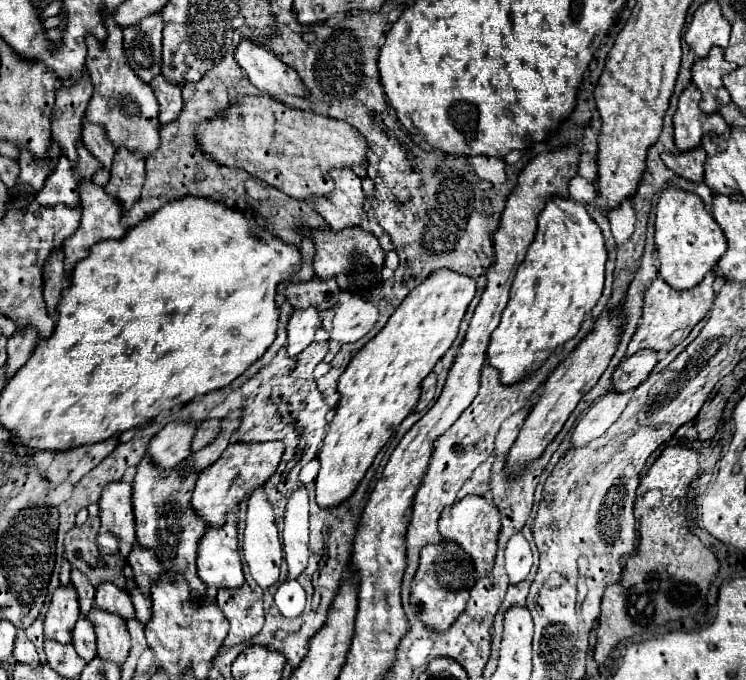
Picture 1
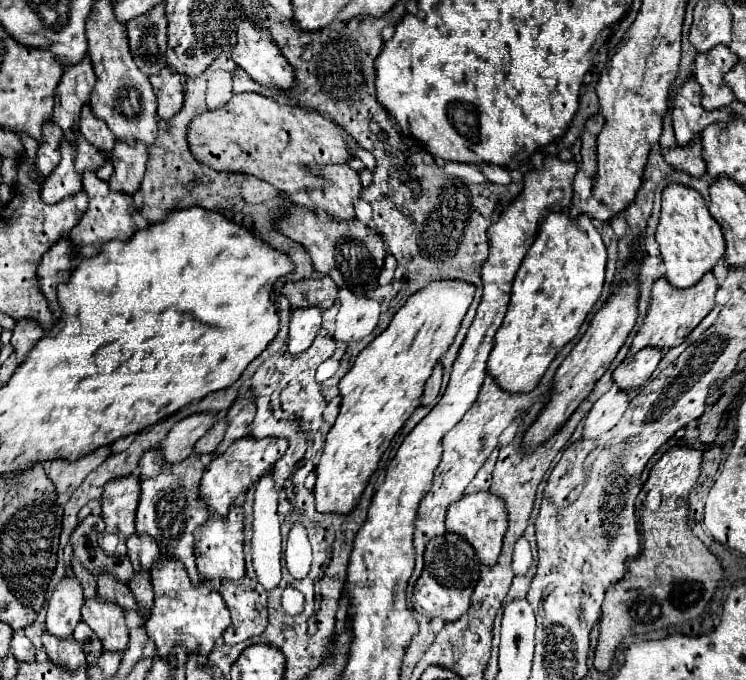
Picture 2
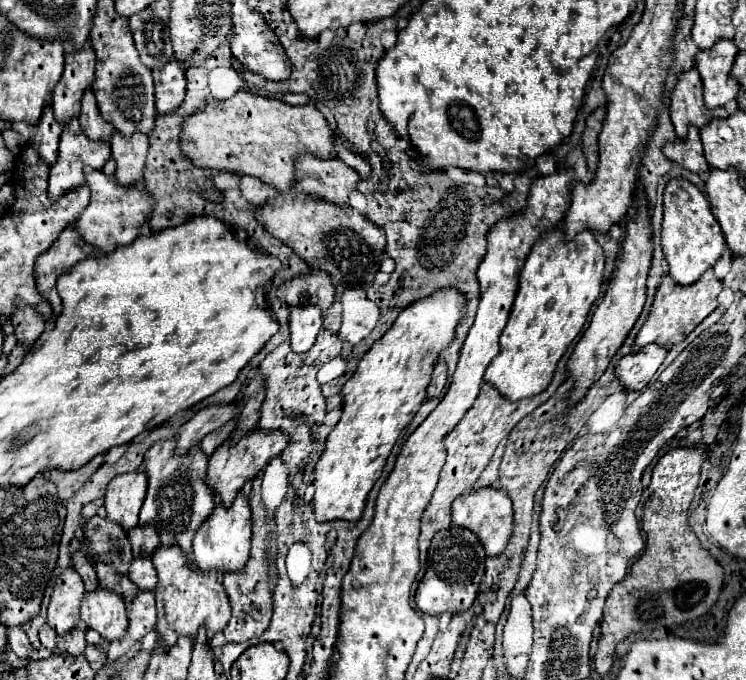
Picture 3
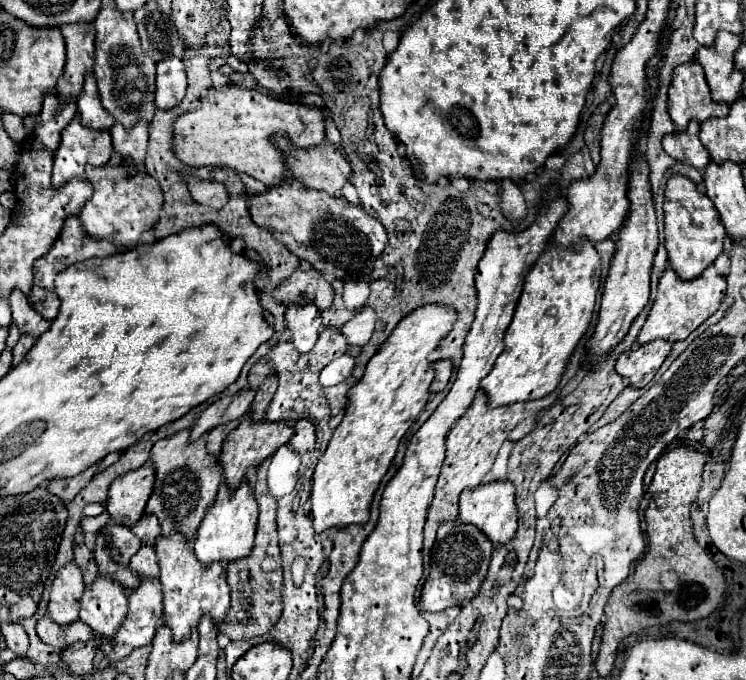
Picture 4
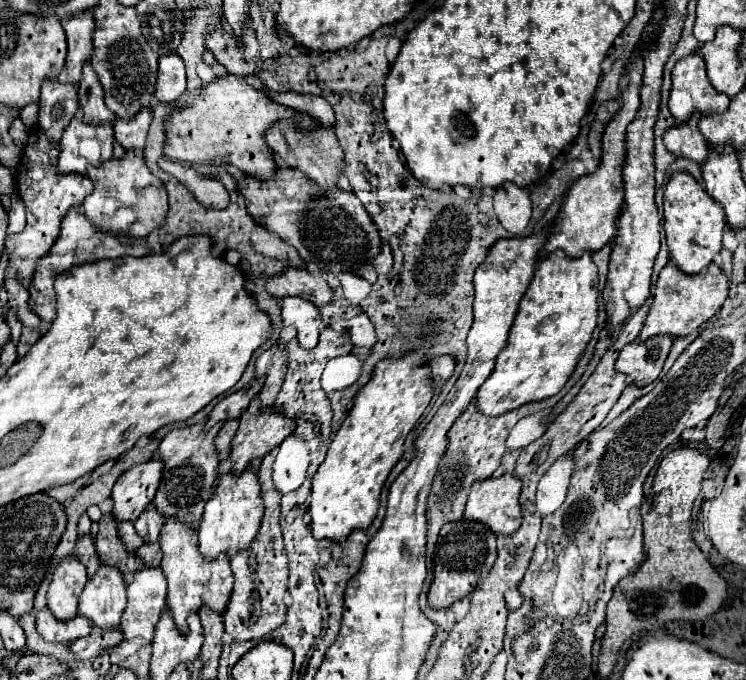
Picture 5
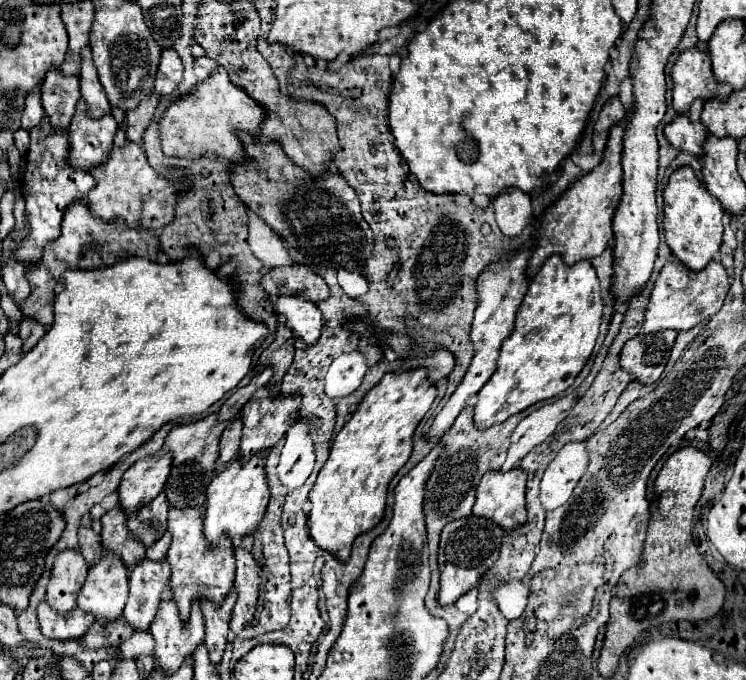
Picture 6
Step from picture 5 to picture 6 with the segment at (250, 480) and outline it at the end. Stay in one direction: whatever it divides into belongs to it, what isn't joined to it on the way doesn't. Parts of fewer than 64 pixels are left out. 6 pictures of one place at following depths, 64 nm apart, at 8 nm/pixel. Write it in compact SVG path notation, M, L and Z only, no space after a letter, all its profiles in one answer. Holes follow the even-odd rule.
M254 456L246 464L242 462L242 458L236 458L210 482L206 490L206 518L204 518L204 534L210 546L214 546L222 538L222 534L228 534L234 542L238 542L240 538L256 530L256 524L262 520L270 500L270 486L266 480L264 464L266 460L262 456Z

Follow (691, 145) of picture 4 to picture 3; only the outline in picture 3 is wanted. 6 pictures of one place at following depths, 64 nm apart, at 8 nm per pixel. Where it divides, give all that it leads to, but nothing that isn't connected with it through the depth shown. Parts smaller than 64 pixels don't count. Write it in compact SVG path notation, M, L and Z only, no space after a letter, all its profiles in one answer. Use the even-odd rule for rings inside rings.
M694 126L688 128L686 138L682 138L682 140L676 138L672 142L666 142L662 150L672 162L676 162L692 172L700 174L700 172L708 170L708 162L704 158L704 150L700 144L700 134L698 134L698 128L694 128Z

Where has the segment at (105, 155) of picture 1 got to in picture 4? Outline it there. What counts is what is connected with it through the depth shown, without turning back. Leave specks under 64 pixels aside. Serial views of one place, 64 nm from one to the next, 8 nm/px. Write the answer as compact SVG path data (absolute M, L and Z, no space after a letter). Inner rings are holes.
M92 72L86 74L84 90L78 96L78 112L80 112L80 122L92 130L112 128L112 124L114 124L114 118L108 114L108 110L104 110L104 106L100 102L96 78L92 76Z

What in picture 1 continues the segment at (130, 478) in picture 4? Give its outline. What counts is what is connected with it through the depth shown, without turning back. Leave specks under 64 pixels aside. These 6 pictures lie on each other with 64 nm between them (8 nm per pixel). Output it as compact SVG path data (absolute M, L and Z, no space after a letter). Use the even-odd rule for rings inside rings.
M122 480L106 484L98 506L102 528L118 538L118 554L126 558L136 540L132 516L132 484Z

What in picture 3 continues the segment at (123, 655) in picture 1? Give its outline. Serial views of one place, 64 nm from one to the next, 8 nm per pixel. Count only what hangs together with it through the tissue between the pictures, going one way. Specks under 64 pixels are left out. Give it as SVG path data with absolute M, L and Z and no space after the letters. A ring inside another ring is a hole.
M98 586L96 590L84 594L80 620L102 638L120 640L120 636L124 636L124 628L128 626L126 604L116 592Z

